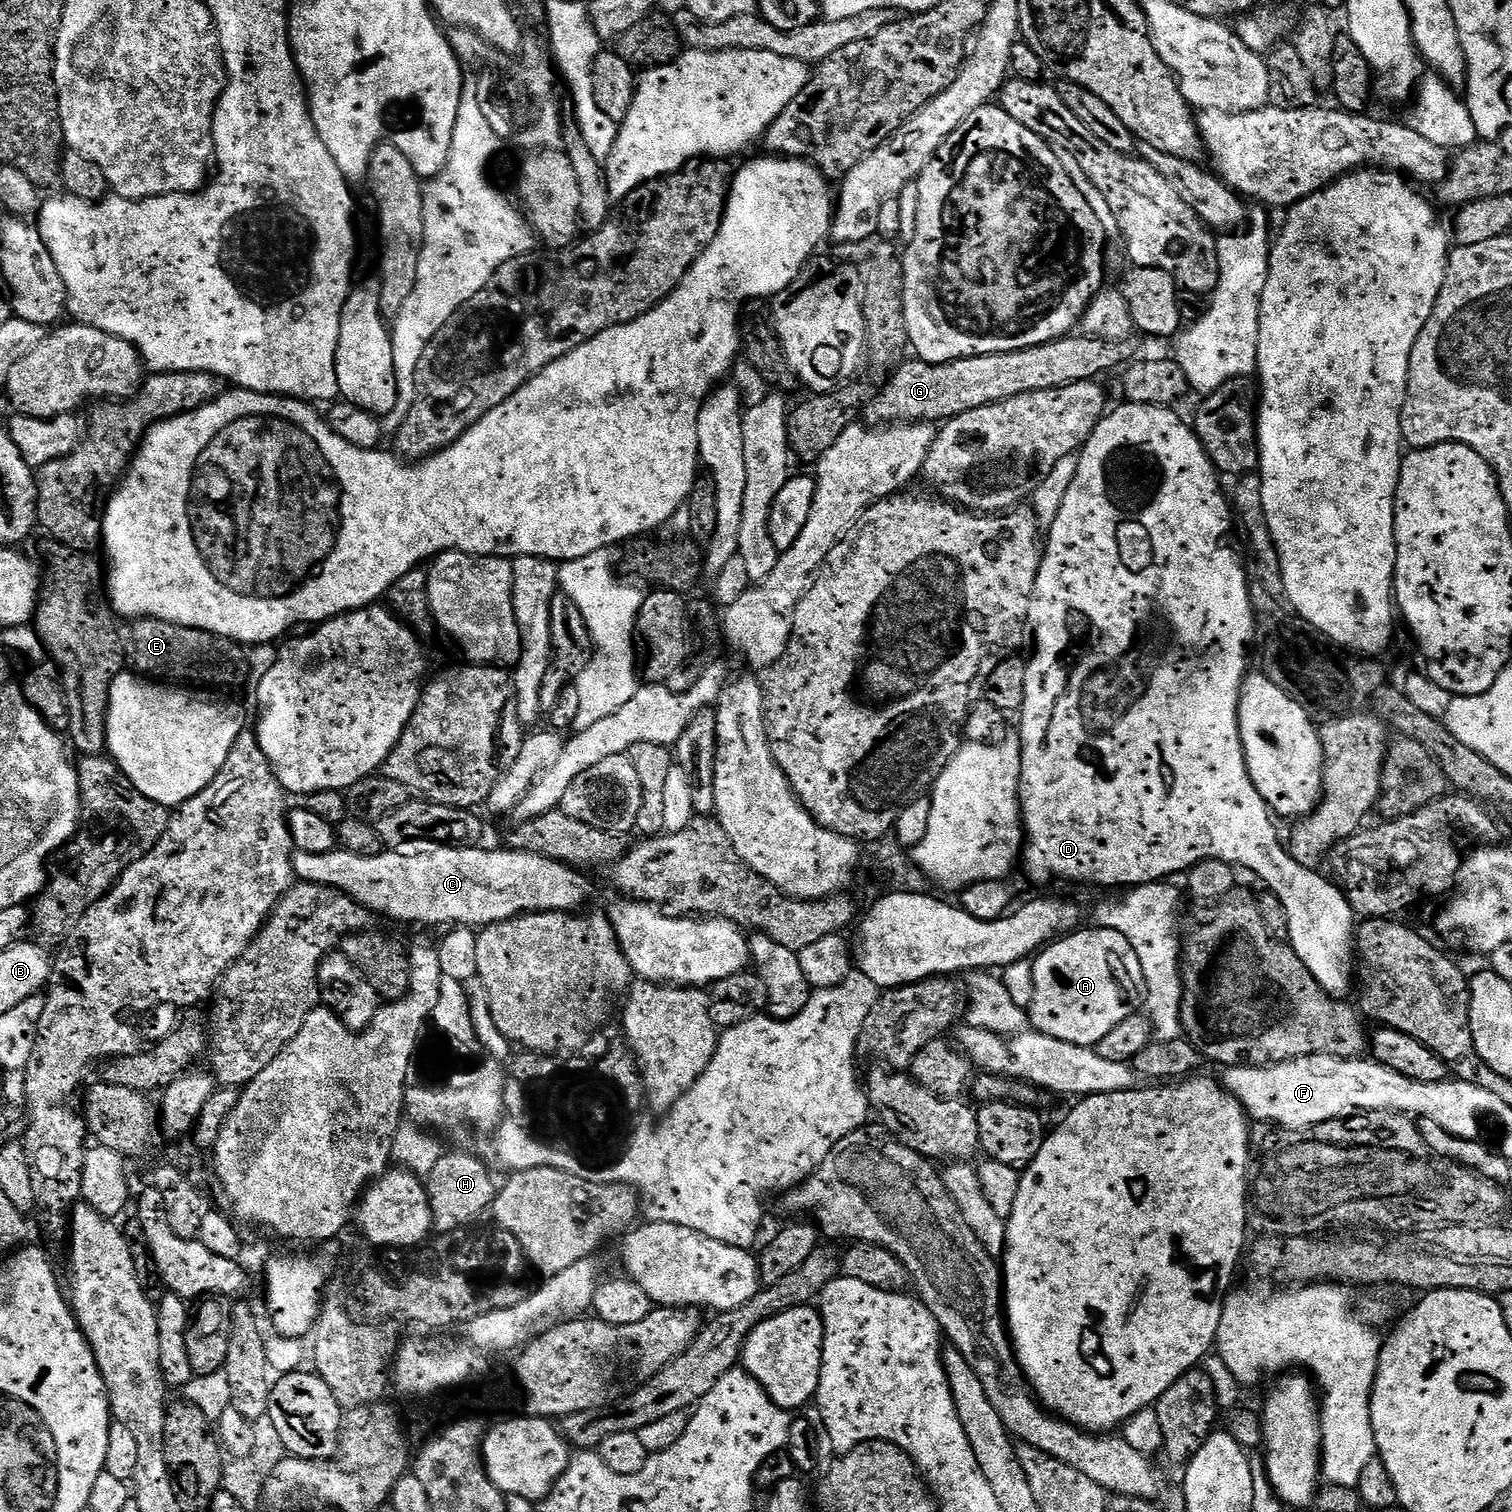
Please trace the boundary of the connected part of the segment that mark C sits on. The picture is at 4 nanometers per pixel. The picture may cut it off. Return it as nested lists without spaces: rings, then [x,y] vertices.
[[[412,840],[401,848],[385,850],[377,856],[359,856],[343,850],[333,850],[326,854],[296,852],[292,857],[292,870],[297,881],[337,888],[367,908],[369,913],[381,912],[404,924],[487,926],[530,912],[572,912],[579,909],[576,907],[588,896],[588,880],[580,873],[583,871],[575,867],[529,852],[513,852],[503,847],[491,852],[484,847],[462,848],[438,844],[435,840]]]

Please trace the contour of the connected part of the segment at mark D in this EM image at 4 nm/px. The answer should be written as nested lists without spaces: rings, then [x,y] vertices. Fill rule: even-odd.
[[[1121,403],[1121,408],[1116,408],[1107,413],[1104,419],[1100,421],[1095,430],[1090,434],[1083,448],[1078,455],[1080,461],[1074,474],[1074,482],[1070,482],[1070,490],[1066,490],[1066,498],[1062,498],[1062,506],[1058,510],[1058,518],[1054,518],[1051,528],[1047,529],[1048,544],[1043,545],[1040,558],[1040,569],[1036,579],[1036,592],[1032,596],[1032,615],[1030,617],[1031,627],[1036,632],[1036,653],[1032,660],[1027,661],[1026,670],[1026,698],[1024,705],[1020,708],[1018,719],[1020,719],[1020,732],[1018,739],[1020,741],[1020,757],[1022,758],[1022,774],[1020,775],[1020,811],[1022,813],[1022,823],[1024,826],[1024,835],[1026,843],[1022,849],[1023,863],[1028,863],[1028,872],[1036,880],[1073,880],[1076,884],[1097,884],[1100,888],[1120,888],[1127,889],[1129,886],[1137,884],[1155,884],[1157,882],[1167,881],[1169,878],[1176,878],[1179,874],[1187,873],[1189,868],[1199,864],[1201,860],[1221,860],[1227,864],[1235,866],[1237,869],[1245,868],[1248,872],[1253,872],[1262,883],[1265,884],[1267,891],[1277,896],[1278,900],[1286,908],[1286,918],[1289,919],[1289,936],[1287,943],[1292,945],[1292,949],[1302,958],[1302,966],[1314,974],[1318,986],[1326,990],[1337,998],[1347,997],[1348,991],[1354,988],[1354,933],[1358,927],[1354,919],[1354,913],[1348,897],[1331,879],[1327,880],[1324,876],[1319,876],[1316,868],[1308,868],[1305,864],[1299,864],[1288,851],[1285,841],[1280,840],[1276,833],[1276,828],[1272,825],[1274,821],[1273,813],[1268,807],[1268,803],[1258,794],[1254,782],[1248,773],[1246,758],[1244,757],[1244,747],[1240,741],[1240,691],[1244,685],[1245,678],[1250,674],[1248,668],[1248,651],[1252,648],[1252,643],[1257,643],[1258,633],[1256,631],[1256,615],[1252,612],[1252,599],[1250,598],[1250,579],[1244,573],[1244,568],[1240,565],[1240,560],[1236,557],[1236,552],[1230,545],[1224,544],[1224,539],[1228,536],[1228,531],[1234,524],[1234,508],[1224,497],[1224,492],[1220,489],[1221,477],[1218,475],[1216,467],[1212,465],[1212,459],[1208,457],[1208,452],[1204,448],[1204,443],[1196,437],[1196,429],[1191,423],[1188,424],[1174,412],[1171,407],[1160,407],[1158,405],[1130,404]]]

